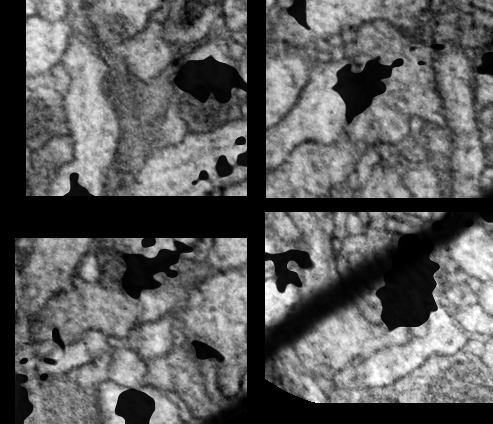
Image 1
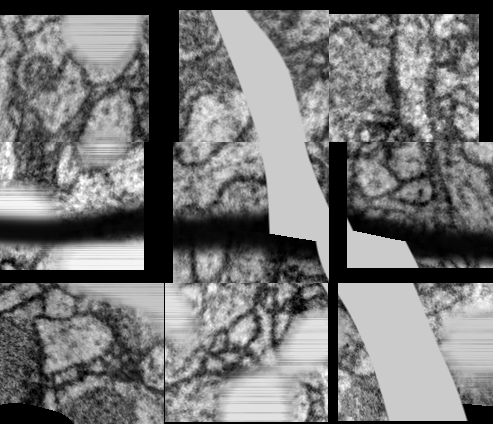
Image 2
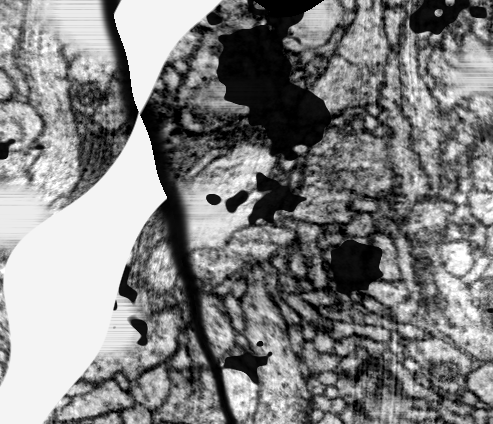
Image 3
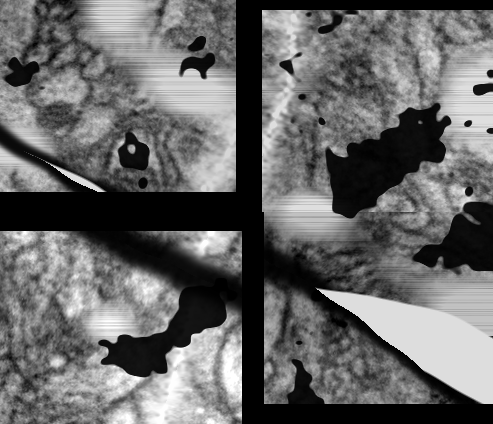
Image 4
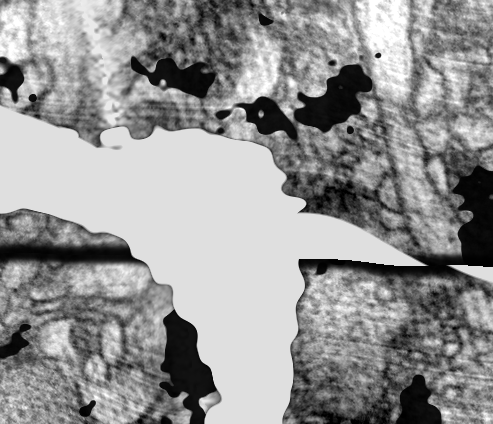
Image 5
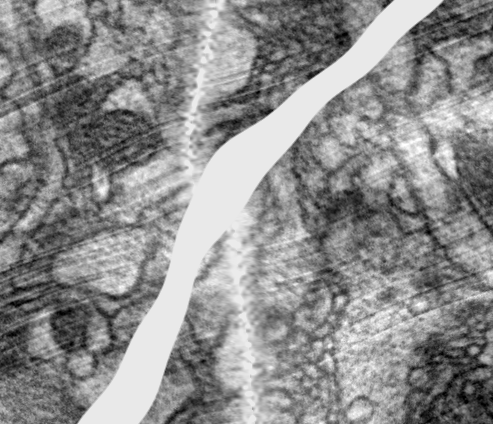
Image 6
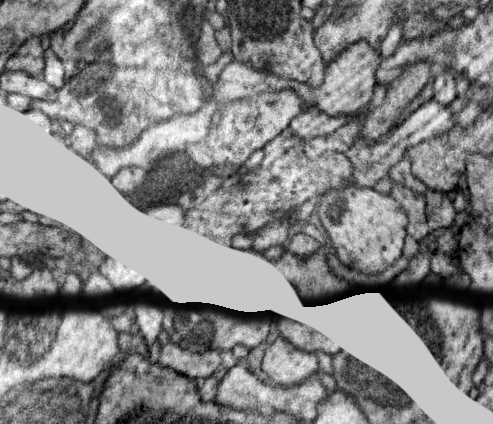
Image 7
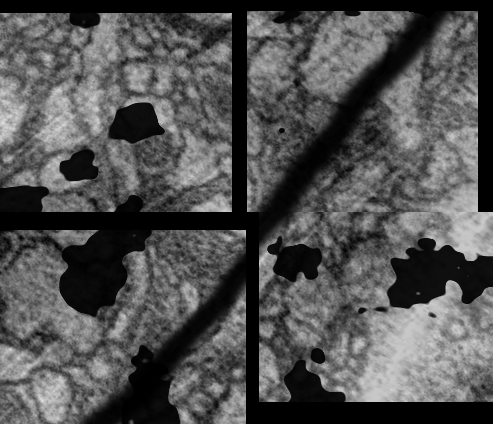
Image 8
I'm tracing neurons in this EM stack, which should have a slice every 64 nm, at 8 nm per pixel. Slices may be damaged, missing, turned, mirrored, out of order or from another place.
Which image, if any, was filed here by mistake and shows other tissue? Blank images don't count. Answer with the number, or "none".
7

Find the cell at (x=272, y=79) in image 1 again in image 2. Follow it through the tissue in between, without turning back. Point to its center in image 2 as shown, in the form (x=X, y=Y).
(x=214, y=124)

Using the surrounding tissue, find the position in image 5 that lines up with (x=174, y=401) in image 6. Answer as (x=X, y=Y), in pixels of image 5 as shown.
(x=146, y=400)

